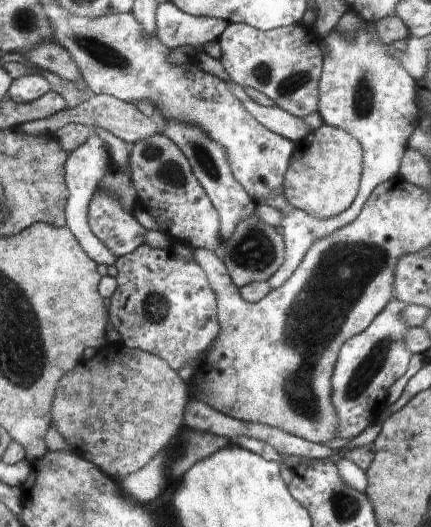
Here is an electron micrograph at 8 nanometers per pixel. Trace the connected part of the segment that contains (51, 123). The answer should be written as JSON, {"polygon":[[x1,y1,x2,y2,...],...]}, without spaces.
{"polygon":[[92,94,88,100,81,102,73,109,66,108,52,117,23,123,22,125,24,130,27,130,27,133,33,135,46,133,54,136,57,130,60,130,60,128,68,123,83,124,89,126,92,130,94,128,104,128,104,130,112,132,114,136,118,136,120,140,124,140,129,145,129,148,134,143,146,140,148,137,161,132,161,127,158,123,155,123,150,117,145,116,136,107,136,104,121,101,107,94]]}

